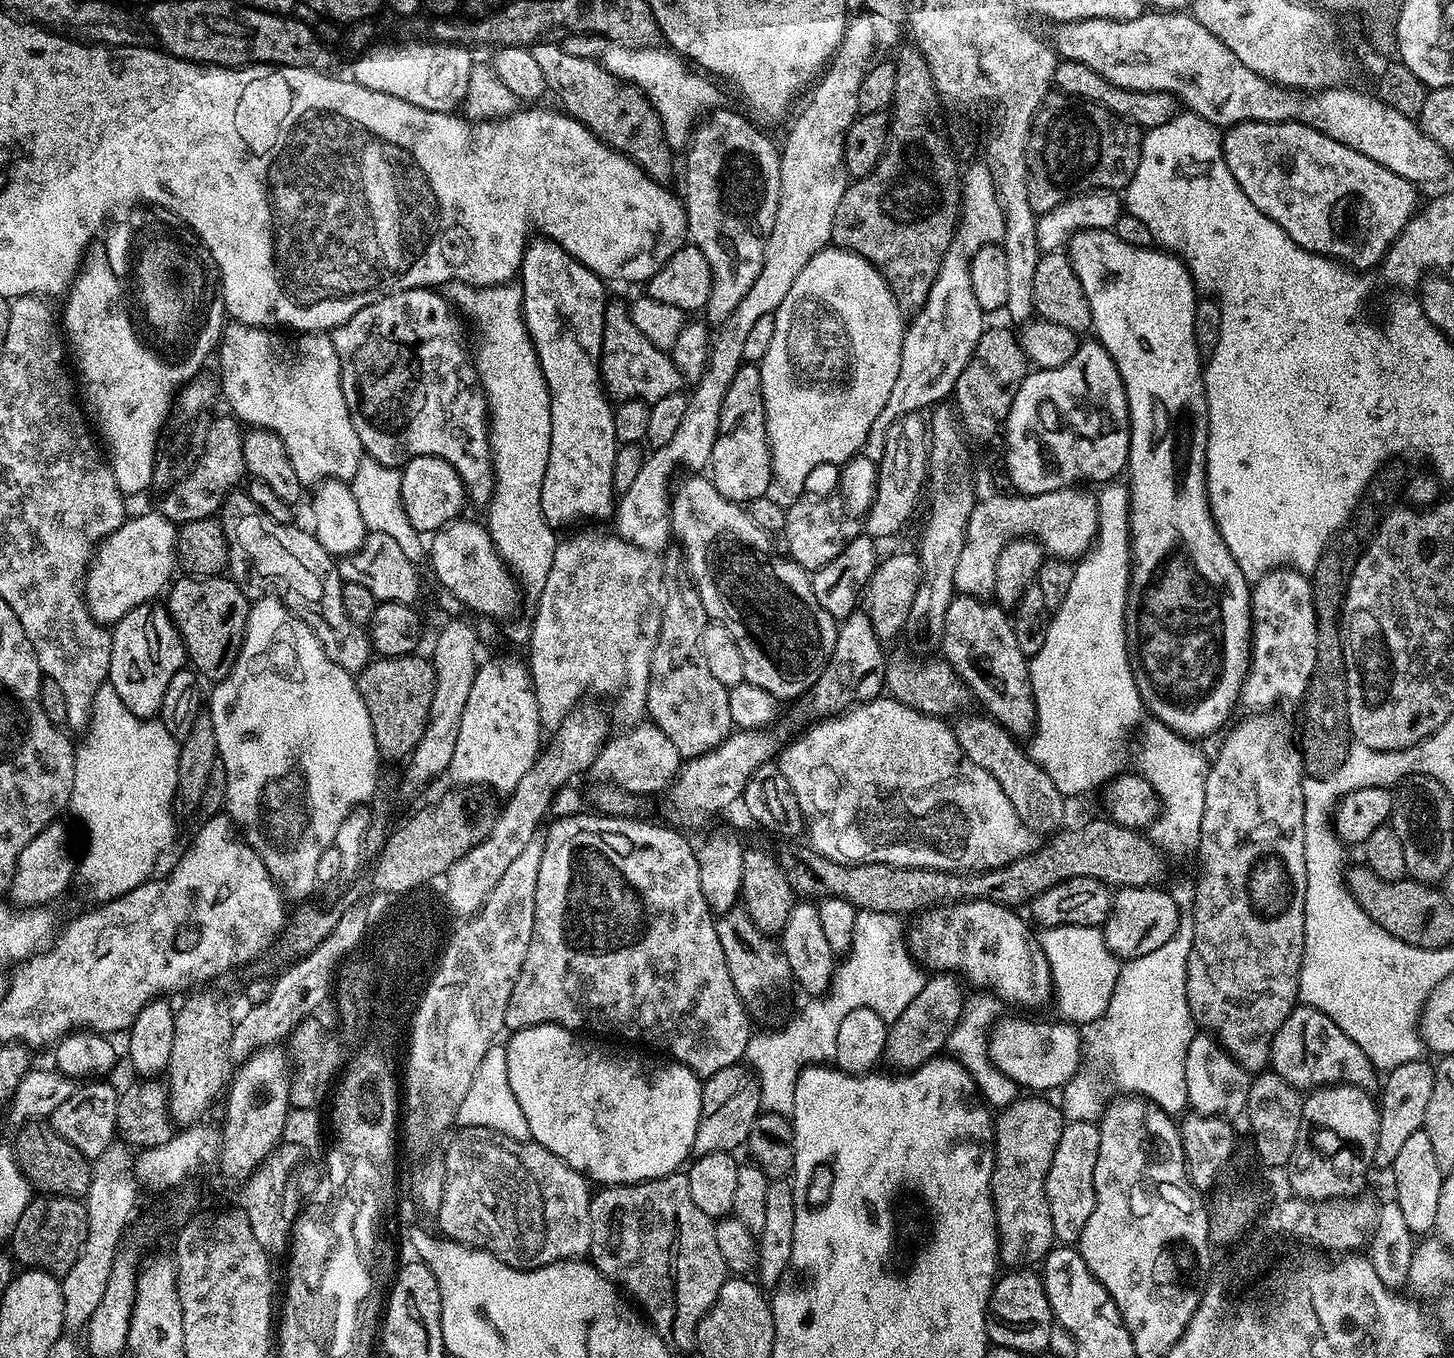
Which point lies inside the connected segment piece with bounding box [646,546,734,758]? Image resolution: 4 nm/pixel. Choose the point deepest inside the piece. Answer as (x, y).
(685, 700)

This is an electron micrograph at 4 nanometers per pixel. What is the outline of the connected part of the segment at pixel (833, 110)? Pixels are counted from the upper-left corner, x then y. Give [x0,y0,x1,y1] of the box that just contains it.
[614,15,877,554]

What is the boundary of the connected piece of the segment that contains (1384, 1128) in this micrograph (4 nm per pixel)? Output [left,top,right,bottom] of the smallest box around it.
[1372,1058,1434,1169]

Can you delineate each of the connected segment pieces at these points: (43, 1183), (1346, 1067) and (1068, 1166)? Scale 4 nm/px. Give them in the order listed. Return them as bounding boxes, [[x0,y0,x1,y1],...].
[[14,1126,92,1198],[1271,1006,1378,1090],[1046,1120,1100,1246]]

